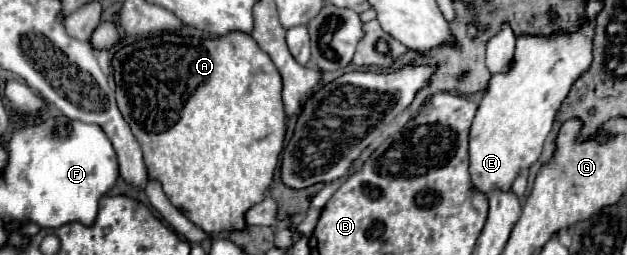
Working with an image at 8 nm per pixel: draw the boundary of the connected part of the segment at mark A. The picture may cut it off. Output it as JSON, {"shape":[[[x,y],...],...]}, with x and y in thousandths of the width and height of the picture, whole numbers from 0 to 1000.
{"shape":[[[372,125],[356,149],[308,149],[301,133],[247,133],[234,141],[225,165],[215,173],[199,173],[183,204],[180,220],[180,298],[187,322],[187,416],[209,494],[215,541],[225,565],[228,588],[228,627],[234,651],[234,690],[238,706],[250,706],[260,729],[263,769],[273,784],[273,800],[292,831],[314,894],[321,894],[330,918],[349,918],[349,910],[384,910],[394,894],[391,878],[391,831],[404,808],[413,800],[423,761],[429,753],[435,722],[435,682],[445,643],[445,604],[451,588],[451,549],[455,549],[455,431],[448,400],[448,290],[442,282],[442,259],[416,188],[410,188],[410,165],[397,133]]]}

